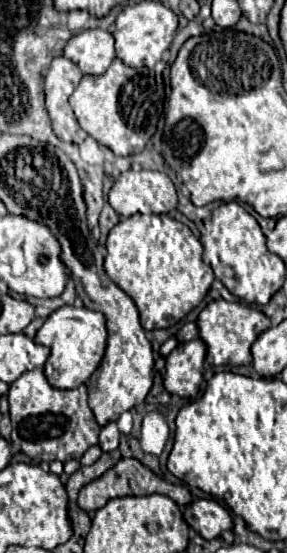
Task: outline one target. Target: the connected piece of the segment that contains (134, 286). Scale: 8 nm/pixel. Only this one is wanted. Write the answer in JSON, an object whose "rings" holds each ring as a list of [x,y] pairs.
{"rings":[[[146,206],[140,210],[142,214],[134,214],[128,218],[120,216],[120,222],[110,230],[106,240],[106,258],[104,258],[104,270],[110,276],[114,284],[118,284],[136,304],[140,312],[140,322],[144,330],[154,328],[170,328],[178,324],[192,308],[196,308],[206,292],[210,290],[210,284],[214,282],[214,272],[208,264],[202,260],[202,244],[200,240],[190,232],[190,228],[166,214],[156,216]]]}

